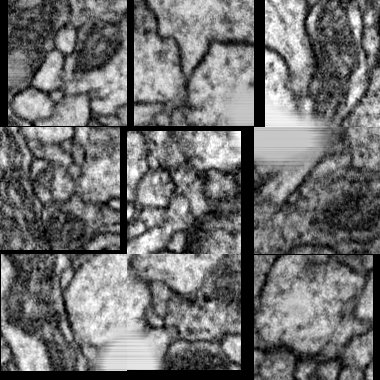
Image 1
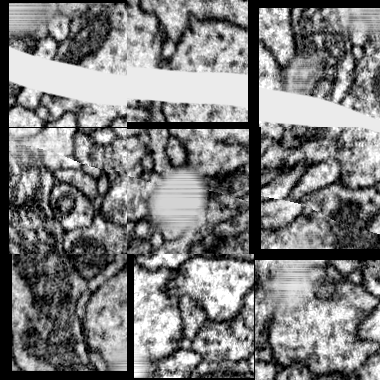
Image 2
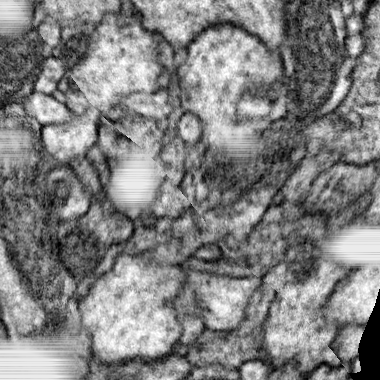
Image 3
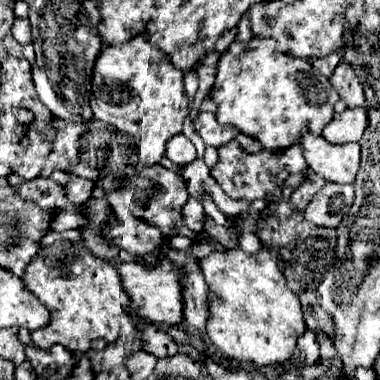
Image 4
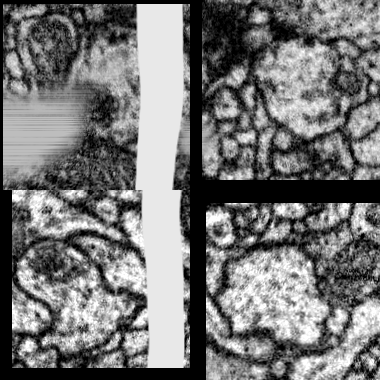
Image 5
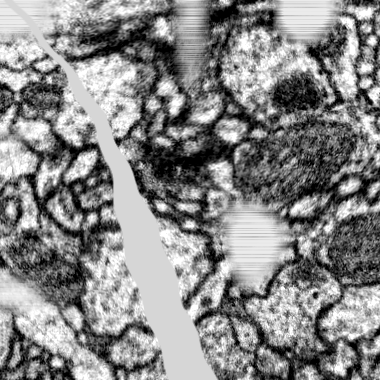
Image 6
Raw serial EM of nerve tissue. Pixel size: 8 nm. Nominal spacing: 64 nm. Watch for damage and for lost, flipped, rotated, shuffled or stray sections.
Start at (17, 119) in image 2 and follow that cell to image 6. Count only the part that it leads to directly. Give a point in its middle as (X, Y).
(37, 132)

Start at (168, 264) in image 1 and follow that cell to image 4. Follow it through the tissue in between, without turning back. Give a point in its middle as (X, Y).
(153, 296)

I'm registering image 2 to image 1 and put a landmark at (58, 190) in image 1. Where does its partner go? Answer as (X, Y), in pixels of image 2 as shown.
(80, 214)

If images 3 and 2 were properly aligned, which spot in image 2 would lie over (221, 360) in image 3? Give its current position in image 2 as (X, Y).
(226, 351)

